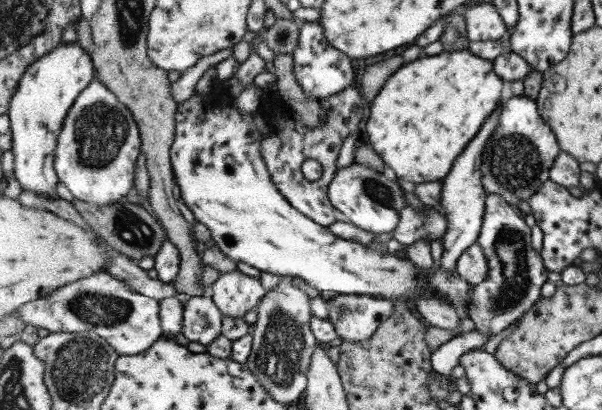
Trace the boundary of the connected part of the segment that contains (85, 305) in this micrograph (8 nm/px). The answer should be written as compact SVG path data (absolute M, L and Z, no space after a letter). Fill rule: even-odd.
M107 271L60 287L58 293L50 293L50 297L31 301L17 315L27 324L54 333L95 331L120 355L148 352L163 337L158 299L132 290L128 283Z

